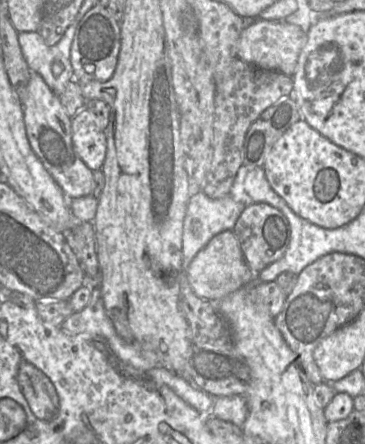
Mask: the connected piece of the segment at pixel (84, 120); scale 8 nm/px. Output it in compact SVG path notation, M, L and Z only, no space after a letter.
M85 107L72 117L71 124L72 143L76 154L92 171L101 170L107 149L107 126Z

